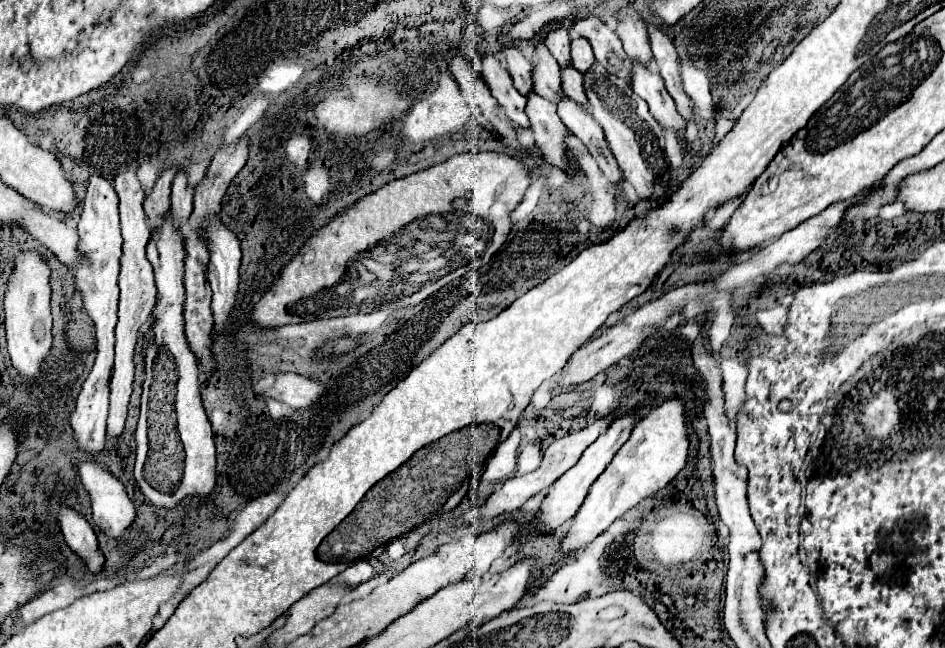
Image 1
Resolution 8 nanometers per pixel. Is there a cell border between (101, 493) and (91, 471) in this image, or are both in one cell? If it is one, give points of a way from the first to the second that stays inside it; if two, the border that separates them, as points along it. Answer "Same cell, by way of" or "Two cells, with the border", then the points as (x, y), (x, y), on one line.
Same cell, by way of (100, 481)

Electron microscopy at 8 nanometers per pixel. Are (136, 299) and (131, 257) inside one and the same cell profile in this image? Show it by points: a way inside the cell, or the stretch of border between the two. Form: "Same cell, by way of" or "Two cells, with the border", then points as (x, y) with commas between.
Same cell, by way of (135, 278)

